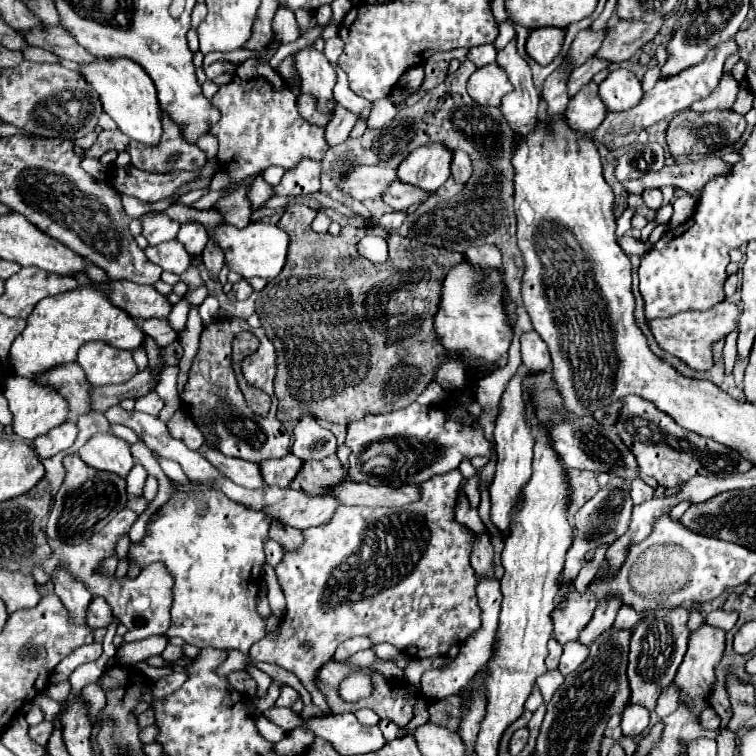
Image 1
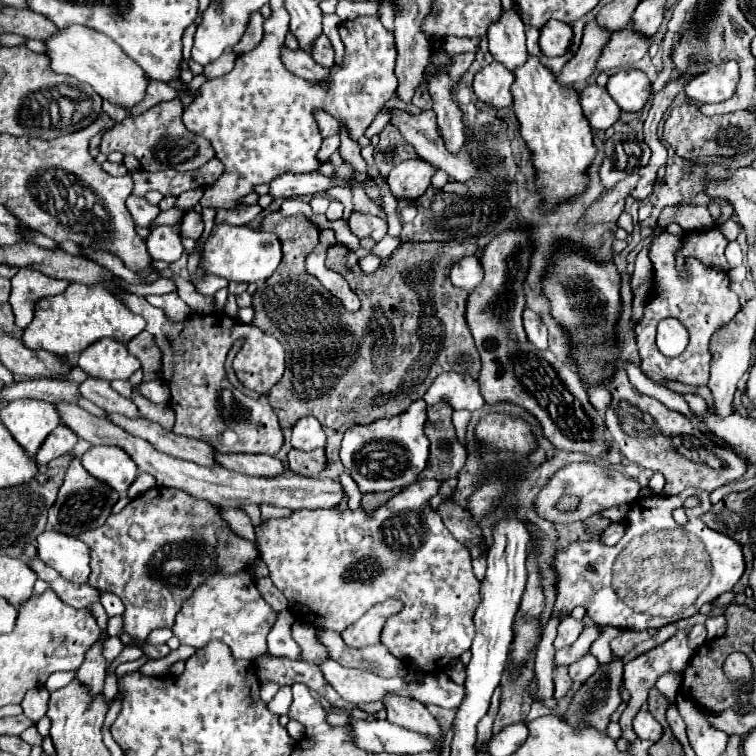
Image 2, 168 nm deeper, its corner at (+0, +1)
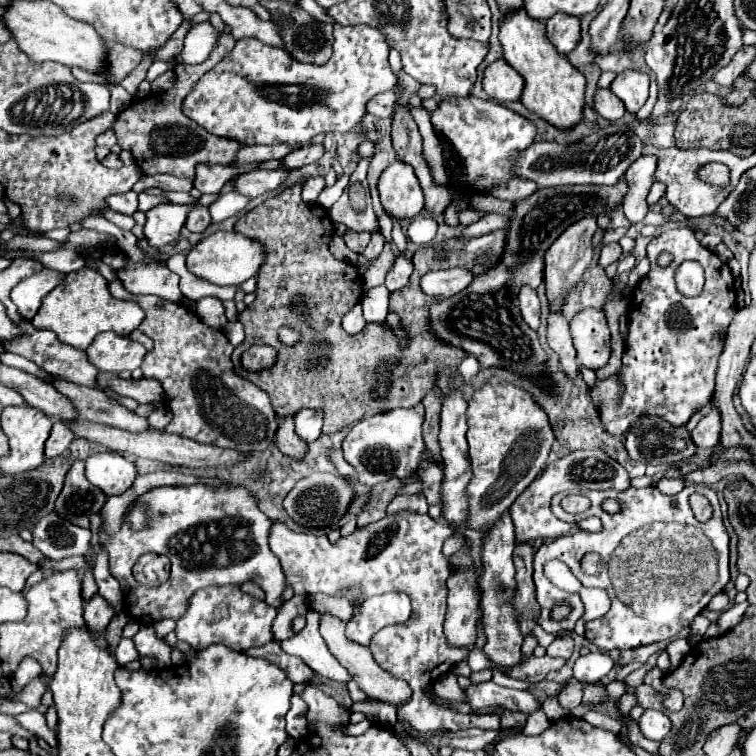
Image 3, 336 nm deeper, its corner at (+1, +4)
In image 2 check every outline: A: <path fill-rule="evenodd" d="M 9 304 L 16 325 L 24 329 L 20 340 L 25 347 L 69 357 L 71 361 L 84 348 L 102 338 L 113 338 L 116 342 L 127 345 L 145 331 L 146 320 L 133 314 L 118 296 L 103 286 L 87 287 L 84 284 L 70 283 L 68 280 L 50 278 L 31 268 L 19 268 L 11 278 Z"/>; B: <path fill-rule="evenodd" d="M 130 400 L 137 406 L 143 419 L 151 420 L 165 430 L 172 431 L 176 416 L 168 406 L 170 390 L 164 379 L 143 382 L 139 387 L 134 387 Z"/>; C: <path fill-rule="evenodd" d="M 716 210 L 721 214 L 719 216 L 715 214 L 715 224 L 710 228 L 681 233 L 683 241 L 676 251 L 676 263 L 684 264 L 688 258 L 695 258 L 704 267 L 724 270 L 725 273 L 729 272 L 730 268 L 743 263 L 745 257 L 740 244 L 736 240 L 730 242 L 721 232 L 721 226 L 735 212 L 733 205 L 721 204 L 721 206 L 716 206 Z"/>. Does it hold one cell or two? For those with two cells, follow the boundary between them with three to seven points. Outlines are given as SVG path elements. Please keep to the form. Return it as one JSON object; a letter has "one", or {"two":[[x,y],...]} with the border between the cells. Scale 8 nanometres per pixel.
{"A":{"two":[[70,283],[60,293],[42,297],[34,305],[34,314],[30,322],[23,328]]},"B":{"two":[[139,387],[139,392],[146,398],[154,403],[167,406]]},"C":{"two":[[729,241],[724,248],[724,256],[730,267]]}}

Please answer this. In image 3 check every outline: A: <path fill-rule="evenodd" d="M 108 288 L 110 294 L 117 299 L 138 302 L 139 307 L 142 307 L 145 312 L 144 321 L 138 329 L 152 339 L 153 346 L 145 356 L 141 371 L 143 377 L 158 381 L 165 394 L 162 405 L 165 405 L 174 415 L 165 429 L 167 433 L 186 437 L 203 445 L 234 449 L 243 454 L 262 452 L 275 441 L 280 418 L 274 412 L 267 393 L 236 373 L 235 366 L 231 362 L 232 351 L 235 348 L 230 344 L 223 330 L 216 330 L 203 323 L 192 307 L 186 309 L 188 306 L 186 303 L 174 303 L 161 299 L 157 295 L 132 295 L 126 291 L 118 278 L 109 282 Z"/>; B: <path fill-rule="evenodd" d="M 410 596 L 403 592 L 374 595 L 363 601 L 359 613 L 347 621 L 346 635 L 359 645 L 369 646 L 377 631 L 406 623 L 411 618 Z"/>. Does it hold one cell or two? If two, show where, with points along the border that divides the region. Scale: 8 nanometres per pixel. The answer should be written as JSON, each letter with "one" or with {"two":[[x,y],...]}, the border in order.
{"A":"one","B":"one"}

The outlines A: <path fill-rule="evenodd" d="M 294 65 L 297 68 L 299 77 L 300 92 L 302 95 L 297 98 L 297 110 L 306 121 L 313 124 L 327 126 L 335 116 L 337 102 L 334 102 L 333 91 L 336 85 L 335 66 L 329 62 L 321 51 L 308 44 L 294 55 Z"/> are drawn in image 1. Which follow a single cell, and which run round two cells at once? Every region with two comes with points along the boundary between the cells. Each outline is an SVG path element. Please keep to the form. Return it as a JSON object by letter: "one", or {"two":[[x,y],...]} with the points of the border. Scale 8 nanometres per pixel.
{"A":{"two":[[302,94],[312,94],[317,100],[317,106],[325,111],[334,102]]}}

